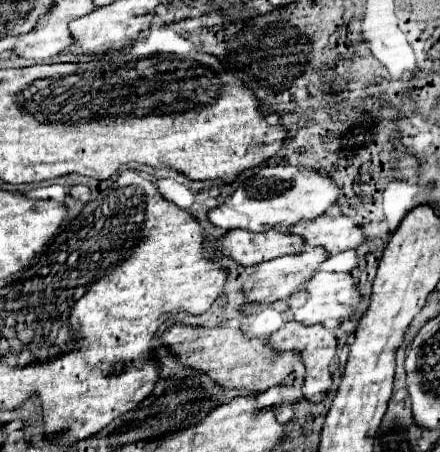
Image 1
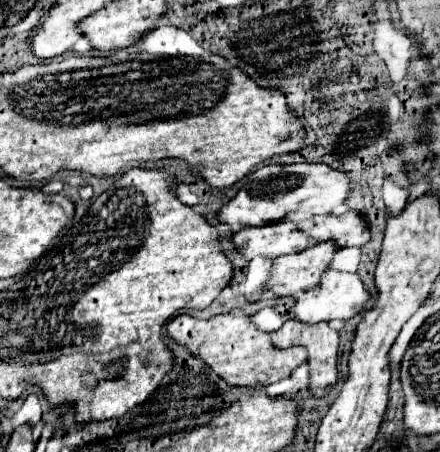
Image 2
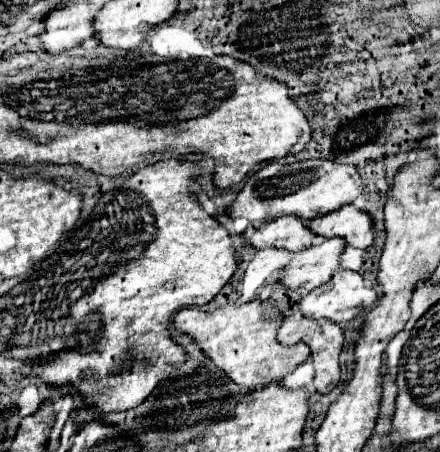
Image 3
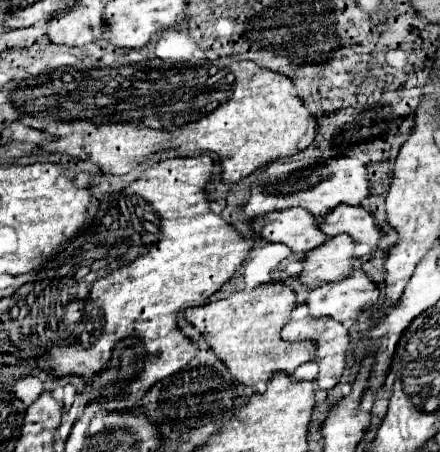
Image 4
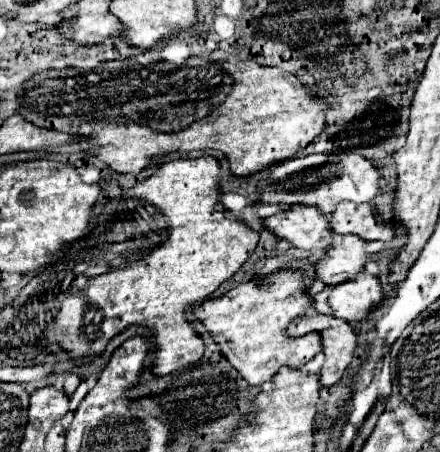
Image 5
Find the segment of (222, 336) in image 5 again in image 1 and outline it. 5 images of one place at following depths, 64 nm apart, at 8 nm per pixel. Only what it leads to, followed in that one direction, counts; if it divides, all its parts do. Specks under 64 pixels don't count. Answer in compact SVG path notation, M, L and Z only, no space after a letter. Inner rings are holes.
M174 324L170 326L160 342L160 346L168 346L174 354L178 354L184 362L184 366L200 368L210 374L212 380L216 380L220 386L226 388L238 388L246 390L250 394L264 392L280 382L290 374L292 366L300 360L300 352L276 352L266 342L258 338L246 338L242 328L232 326L186 326L186 324Z

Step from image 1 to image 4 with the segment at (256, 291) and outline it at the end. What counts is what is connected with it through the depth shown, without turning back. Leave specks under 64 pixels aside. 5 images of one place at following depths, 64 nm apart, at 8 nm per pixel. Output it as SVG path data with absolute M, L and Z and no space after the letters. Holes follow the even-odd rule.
M334 236L326 244L318 246L316 250L306 254L304 268L300 272L300 278L304 284L314 288L316 284L328 284L342 280L348 276L348 272L354 270L354 248L356 242L352 236Z

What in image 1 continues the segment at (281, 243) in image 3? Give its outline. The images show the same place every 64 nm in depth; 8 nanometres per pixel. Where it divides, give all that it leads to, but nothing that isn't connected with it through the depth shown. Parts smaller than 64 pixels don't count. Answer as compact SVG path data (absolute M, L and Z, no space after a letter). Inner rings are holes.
M272 228L268 232L226 232L218 242L218 248L224 256L232 256L238 264L250 266L278 256L304 252L306 244L296 234Z

